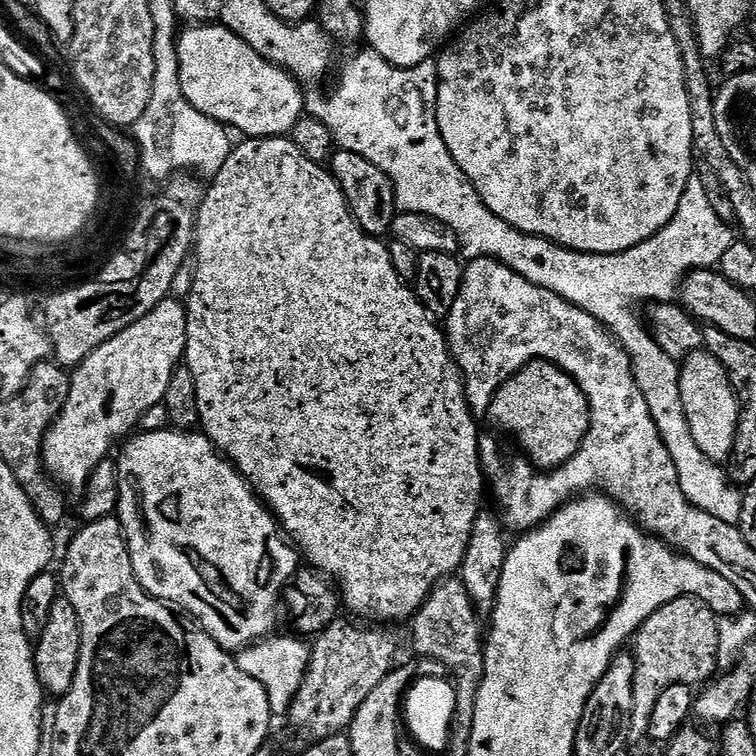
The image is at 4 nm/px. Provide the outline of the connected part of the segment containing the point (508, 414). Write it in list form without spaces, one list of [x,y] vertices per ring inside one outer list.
[[[534,360],[521,367],[495,392],[486,414],[502,431],[516,440],[525,454],[523,457],[539,471],[552,471],[569,461],[580,449],[591,424],[588,397],[582,394],[572,377],[547,360]]]

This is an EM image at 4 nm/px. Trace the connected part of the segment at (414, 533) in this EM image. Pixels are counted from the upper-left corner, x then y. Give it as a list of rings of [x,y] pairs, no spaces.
[[[274,136],[274,137],[271,137],[271,138],[248,138],[248,139],[245,139],[245,140],[244,140],[244,141],[243,141],[243,142],[244,142],[244,143],[245,143],[245,144],[240,144],[240,145],[238,145],[238,143],[237,143],[237,144],[236,144],[236,145],[235,145],[235,147],[233,147],[233,148],[232,148],[232,149],[231,149],[231,152],[230,152],[230,154],[229,154],[229,157],[228,157],[228,158],[226,158],[226,162],[225,162],[225,165],[224,165],[224,166],[222,166],[222,168],[221,168],[221,172],[220,172],[220,173],[218,173],[218,174],[217,174],[217,175],[216,175],[216,176],[214,176],[214,177],[211,177],[211,180],[210,180],[210,183],[209,183],[209,184],[208,184],[208,185],[207,185],[207,188],[206,188],[206,191],[205,191],[205,194],[204,194],[204,201],[202,201],[202,202],[201,202],[201,203],[200,203],[200,208],[199,208],[199,209],[198,209],[198,211],[196,211],[196,230],[195,230],[195,233],[194,233],[194,256],[195,256],[195,252],[196,252],[196,269],[194,269],[194,270],[193,270],[193,272],[192,272],[192,285],[190,285],[190,286],[189,286],[189,288],[188,288],[188,300],[187,300],[187,299],[186,299],[186,315],[187,315],[187,317],[188,317],[188,325],[187,325],[187,326],[186,326],[186,334],[187,334],[187,335],[188,335],[188,341],[187,341],[187,342],[186,342],[186,346],[185,346],[185,347],[184,347],[184,360],[185,360],[185,361],[186,361],[186,366],[187,366],[187,367],[188,367],[188,369],[189,369],[189,370],[190,370],[190,374],[191,374],[191,375],[192,375],[192,377],[193,377],[193,378],[194,378],[194,390],[195,390],[195,391],[196,391],[196,406],[197,406],[197,408],[198,408],[198,414],[199,414],[199,415],[200,415],[200,419],[199,419],[199,421],[198,421],[198,424],[199,424],[199,427],[200,427],[200,428],[201,428],[201,429],[202,429],[202,432],[203,432],[203,435],[205,435],[205,436],[207,436],[207,437],[208,437],[208,439],[209,439],[209,440],[211,440],[211,441],[212,441],[212,443],[213,443],[213,445],[214,445],[214,447],[215,447],[215,449],[216,449],[216,451],[217,451],[217,452],[219,452],[219,453],[221,453],[221,454],[222,454],[222,455],[223,455],[223,457],[224,457],[224,459],[225,459],[225,460],[227,460],[227,461],[228,461],[228,463],[229,463],[229,464],[231,464],[231,465],[232,465],[232,467],[233,467],[233,468],[235,468],[235,469],[236,469],[236,471],[237,471],[237,472],[239,472],[239,473],[240,473],[240,475],[241,475],[241,476],[243,476],[243,477],[244,477],[244,479],[245,479],[245,480],[247,480],[247,481],[248,481],[248,483],[249,483],[249,484],[251,484],[251,485],[252,485],[252,487],[253,487],[253,489],[254,489],[254,491],[255,491],[255,493],[256,493],[256,495],[257,495],[257,496],[259,496],[259,497],[260,497],[260,499],[261,499],[261,501],[263,501],[263,503],[264,503],[264,504],[265,504],[265,505],[267,505],[267,507],[268,507],[268,508],[269,508],[269,509],[270,509],[270,511],[271,511],[271,513],[272,513],[272,515],[273,515],[273,516],[275,516],[275,517],[276,517],[276,519],[277,519],[277,521],[278,521],[278,523],[279,523],[279,525],[280,525],[280,527],[281,527],[281,529],[283,529],[283,531],[284,531],[284,532],[285,532],[285,533],[286,533],[286,536],[287,536],[287,539],[288,539],[288,540],[289,540],[289,541],[291,541],[291,543],[292,543],[292,544],[293,544],[293,545],[295,545],[295,547],[296,547],[296,548],[297,548],[297,549],[298,549],[298,552],[299,552],[299,555],[300,555],[300,556],[301,556],[301,557],[303,557],[303,559],[304,559],[304,556],[305,556],[305,558],[306,558],[306,559],[308,559],[308,560],[309,560],[309,562],[310,562],[310,563],[312,563],[312,564],[309,564],[309,565],[311,565],[311,567],[312,567],[312,568],[313,568],[313,569],[315,569],[315,571],[317,571],[317,572],[319,572],[319,573],[321,573],[321,574],[323,574],[323,575],[324,575],[324,576],[325,576],[325,577],[327,577],[327,579],[329,579],[329,580],[331,580],[331,581],[332,581],[332,583],[333,583],[333,585],[335,585],[335,587],[336,587],[336,588],[337,588],[337,589],[338,589],[338,595],[339,595],[339,597],[340,597],[340,599],[341,599],[341,601],[342,601],[342,604],[343,604],[343,607],[344,607],[344,608],[345,608],[345,609],[347,609],[347,608],[349,608],[349,610],[350,610],[350,611],[352,611],[352,612],[353,612],[353,614],[352,614],[352,613],[351,613],[351,615],[352,615],[352,616],[353,616],[353,617],[356,617],[356,618],[364,618],[364,617],[360,617],[360,616],[369,616],[369,618],[370,618],[370,619],[372,619],[372,620],[369,620],[369,621],[372,621],[372,622],[384,622],[384,621],[380,621],[380,620],[404,620],[404,622],[408,622],[408,621],[411,621],[411,619],[412,619],[412,617],[413,617],[413,616],[415,616],[415,614],[416,614],[416,611],[417,611],[417,610],[418,610],[418,609],[419,609],[419,608],[420,608],[420,607],[422,607],[422,606],[423,606],[423,605],[424,605],[424,599],[425,599],[425,598],[426,598],[426,597],[428,597],[428,596],[429,596],[429,594],[431,594],[431,593],[432,593],[432,589],[433,589],[433,588],[435,588],[435,587],[436,587],[436,585],[437,585],[437,584],[439,584],[439,583],[440,583],[440,581],[441,581],[441,580],[446,580],[446,579],[449,579],[449,577],[451,577],[451,576],[452,576],[452,575],[453,575],[453,574],[456,574],[456,573],[459,573],[459,571],[460,571],[460,563],[461,563],[461,562],[462,562],[462,558],[463,558],[463,557],[464,557],[464,554],[465,554],[465,548],[466,548],[466,542],[467,542],[467,541],[468,541],[468,538],[469,538],[469,534],[470,534],[470,532],[471,532],[471,529],[472,529],[472,526],[473,526],[473,522],[474,522],[474,520],[475,520],[475,517],[476,517],[476,513],[477,513],[477,510],[478,510],[478,509],[476,509],[476,506],[477,506],[477,504],[478,504],[478,500],[479,500],[479,498],[480,498],[480,491],[482,491],[482,490],[483,490],[483,488],[484,488],[484,491],[485,491],[485,488],[486,488],[486,477],[485,477],[485,475],[484,475],[484,473],[483,473],[483,471],[482,471],[482,465],[481,465],[481,463],[480,463],[480,450],[481,450],[481,447],[482,447],[482,441],[480,441],[480,440],[479,440],[479,438],[478,438],[478,437],[476,437],[476,424],[475,424],[475,422],[474,422],[474,421],[472,421],[472,419],[474,419],[474,416],[473,416],[473,413],[472,413],[472,412],[471,412],[471,411],[470,411],[470,409],[469,409],[469,407],[468,407],[468,400],[467,400],[467,399],[465,399],[465,397],[464,397],[464,382],[463,382],[463,380],[461,380],[461,379],[460,379],[460,369],[459,369],[459,368],[457,368],[457,366],[456,366],[456,362],[455,362],[455,360],[453,360],[453,358],[452,358],[452,354],[451,354],[451,352],[449,352],[449,350],[448,350],[448,342],[447,342],[447,339],[446,339],[446,336],[445,336],[445,333],[444,333],[444,332],[443,332],[443,331],[441,331],[441,329],[440,329],[440,332],[439,332],[439,330],[438,330],[438,329],[436,329],[436,328],[435,328],[435,326],[434,326],[434,325],[432,325],[432,324],[431,324],[431,322],[432,322],[432,323],[433,323],[433,321],[432,321],[432,320],[431,320],[431,319],[430,319],[430,316],[429,316],[429,313],[428,313],[428,312],[427,312],[427,311],[426,311],[426,309],[425,309],[425,307],[424,307],[424,305],[423,305],[423,304],[420,304],[420,303],[418,303],[418,302],[417,302],[417,301],[416,301],[416,294],[415,294],[415,291],[413,291],[413,289],[412,289],[412,288],[411,288],[411,287],[409,287],[409,285],[408,285],[408,284],[407,284],[407,283],[405,283],[405,281],[403,281],[403,280],[401,280],[401,279],[400,279],[400,277],[399,277],[399,276],[397,276],[397,275],[396,275],[396,271],[395,271],[395,270],[394,270],[394,266],[393,266],[393,265],[392,265],[392,259],[391,259],[391,258],[389,258],[389,257],[388,257],[388,249],[387,249],[387,247],[385,247],[385,245],[384,245],[384,244],[383,244],[383,243],[381,243],[381,241],[380,241],[380,240],[379,240],[379,239],[377,239],[377,237],[374,237],[374,236],[368,236],[368,235],[367,235],[367,234],[365,234],[365,233],[364,233],[364,231],[363,231],[363,230],[362,230],[362,229],[361,229],[361,228],[357,228],[357,227],[356,227],[356,225],[355,225],[355,223],[354,223],[354,221],[353,221],[353,218],[352,218],[352,214],[351,214],[351,212],[349,212],[349,210],[348,210],[348,203],[346,203],[346,202],[345,202],[345,201],[344,201],[344,195],[343,195],[343,194],[342,194],[342,190],[341,190],[341,189],[340,189],[340,187],[339,187],[339,186],[338,186],[338,182],[337,182],[337,181],[336,181],[336,179],[335,179],[335,178],[334,178],[334,177],[332,177],[332,174],[331,174],[331,171],[329,171],[329,169],[328,169],[328,168],[327,168],[327,167],[324,167],[324,166],[321,166],[321,165],[318,165],[318,164],[315,164],[315,163],[314,163],[314,162],[310,162],[310,161],[309,161],[309,160],[308,160],[308,159],[307,159],[307,158],[306,158],[306,157],[304,157],[304,156],[301,156],[301,155],[300,155],[300,153],[299,153],[299,152],[297,152],[297,151],[296,151],[296,147],[294,147],[294,145],[292,145],[292,142],[291,142],[291,139],[288,139],[288,138],[285,138],[285,137],[282,137],[282,136]]]

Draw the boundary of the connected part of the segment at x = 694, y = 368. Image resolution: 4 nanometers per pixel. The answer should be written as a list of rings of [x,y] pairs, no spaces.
[[[707,350],[687,353],[680,364],[680,394],[682,410],[698,450],[702,450],[708,460],[727,461],[740,417],[738,392],[730,379],[729,369]]]

